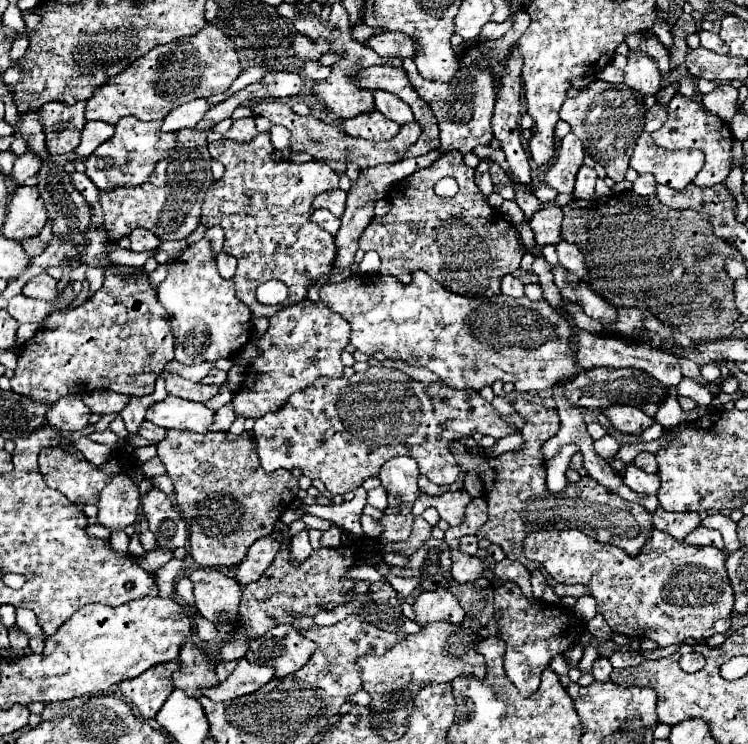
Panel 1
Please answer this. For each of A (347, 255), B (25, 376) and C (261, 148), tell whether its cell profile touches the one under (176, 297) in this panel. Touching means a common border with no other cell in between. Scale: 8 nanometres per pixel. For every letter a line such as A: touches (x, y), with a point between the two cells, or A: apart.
A: apart
B: touches (168, 321)
C: touches (240, 299)

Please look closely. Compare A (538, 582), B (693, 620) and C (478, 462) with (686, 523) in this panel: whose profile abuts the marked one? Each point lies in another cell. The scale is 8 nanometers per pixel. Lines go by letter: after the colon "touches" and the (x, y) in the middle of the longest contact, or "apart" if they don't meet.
A: apart
B: touches (669, 534)
C: touches (652, 521)

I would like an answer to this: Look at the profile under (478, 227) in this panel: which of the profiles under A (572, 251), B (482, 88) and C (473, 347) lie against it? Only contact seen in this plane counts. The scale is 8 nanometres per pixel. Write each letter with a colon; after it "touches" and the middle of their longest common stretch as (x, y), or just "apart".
A: apart
B: touches (455, 150)
C: touches (437, 282)

